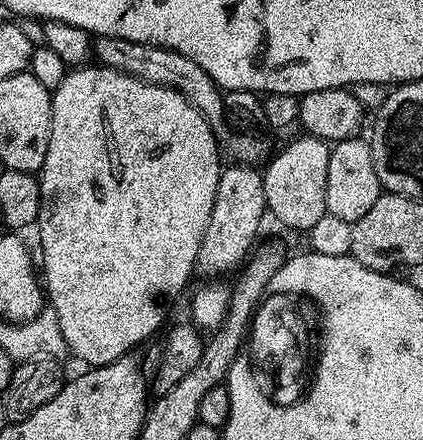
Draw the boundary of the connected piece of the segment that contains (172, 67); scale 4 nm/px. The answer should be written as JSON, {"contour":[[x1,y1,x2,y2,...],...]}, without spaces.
{"contour":[[100,36,94,41,93,56,104,68,116,68,118,72,137,76,150,84,177,90,206,118,216,134,224,131,223,98,220,89,211,81,209,74,205,74,205,70,201,70,201,66,193,62,193,58,185,58,185,54,177,54,172,48,149,46,141,42,129,42,125,38,108,36]]}

